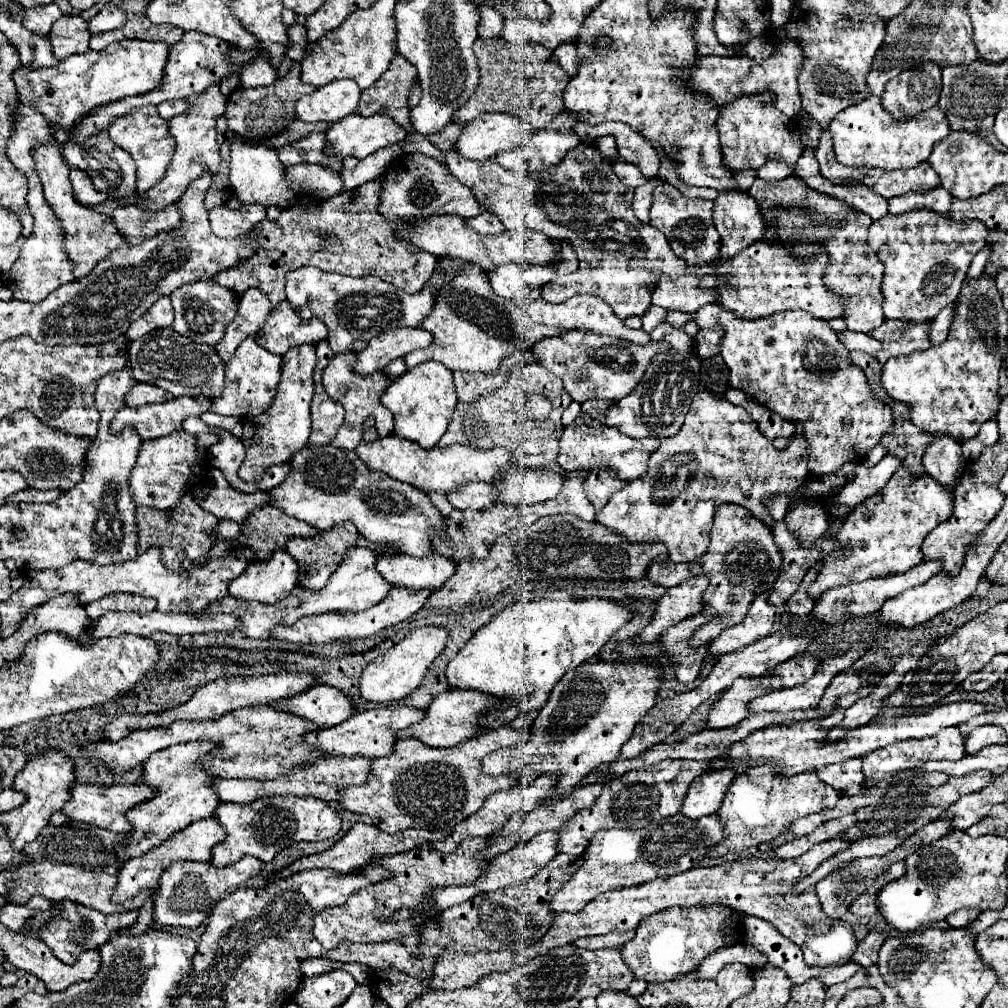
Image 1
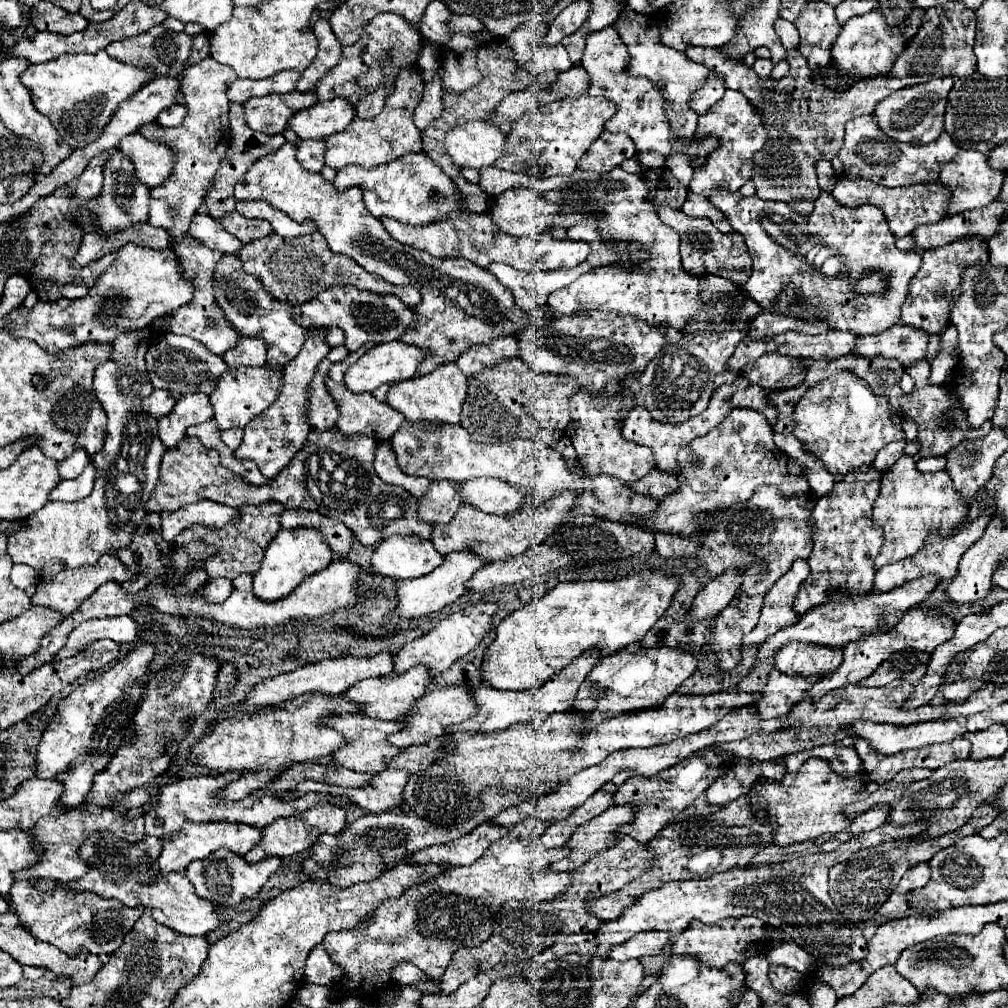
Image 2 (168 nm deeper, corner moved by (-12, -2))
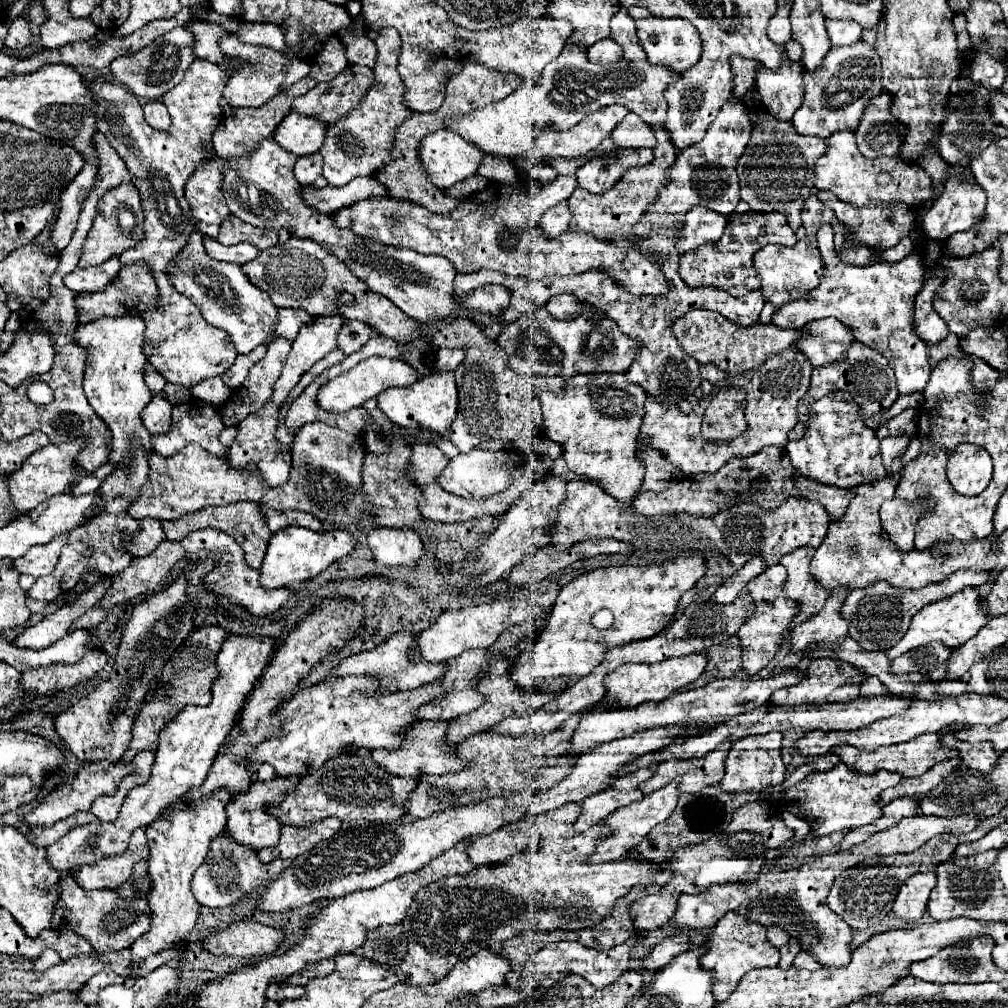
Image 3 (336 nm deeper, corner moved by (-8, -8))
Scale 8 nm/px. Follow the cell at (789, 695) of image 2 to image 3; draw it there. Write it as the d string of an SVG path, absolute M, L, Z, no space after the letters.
M802 656L798 668L806 672L806 678L784 690L774 692L772 702L778 706L800 706L800 704L822 704L828 702L830 694L838 686L860 686L866 680L862 670L854 672L854 666L832 660L832 658L808 658Z

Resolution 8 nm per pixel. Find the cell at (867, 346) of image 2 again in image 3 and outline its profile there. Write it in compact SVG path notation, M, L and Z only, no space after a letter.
M822 318L802 328L798 348L808 354L812 366L828 366L834 360L846 358L846 350L854 342L854 334L834 318Z

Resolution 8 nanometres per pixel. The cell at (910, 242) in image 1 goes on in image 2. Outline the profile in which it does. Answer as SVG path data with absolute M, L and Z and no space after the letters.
M958 238L946 246L922 252L922 266L910 280L908 296L902 304L902 324L922 328L930 334L942 334L950 322L950 306L958 298L962 270L974 264L988 264L988 248L982 238Z

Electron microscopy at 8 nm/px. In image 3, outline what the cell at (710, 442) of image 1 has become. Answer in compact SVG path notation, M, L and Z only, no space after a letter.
M722 386L710 400L704 422L702 422L702 436L710 442L718 440L732 440L740 436L748 426L744 420L746 408L746 392L738 386Z

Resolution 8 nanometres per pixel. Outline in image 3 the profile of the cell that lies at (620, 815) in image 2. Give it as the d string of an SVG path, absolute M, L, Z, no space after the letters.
M678 780L670 782L668 786L644 796L642 800L636 800L624 808L618 808L616 812L612 812L602 824L604 826L610 826L612 828L612 836L608 836L606 840L602 840L594 852L594 856L590 856L590 862L592 864L598 864L598 862L612 862L612 860L618 860L620 856L624 856L624 852L630 852L630 848L634 850L636 844L642 842L642 838L646 838L646 834L660 822L664 822L676 808L676 802L678 802Z

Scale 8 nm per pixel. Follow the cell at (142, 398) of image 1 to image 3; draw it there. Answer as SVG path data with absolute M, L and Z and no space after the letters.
M156 394L150 404L142 410L142 422L150 430L150 434L166 434L172 422L172 404L164 398L164 394Z

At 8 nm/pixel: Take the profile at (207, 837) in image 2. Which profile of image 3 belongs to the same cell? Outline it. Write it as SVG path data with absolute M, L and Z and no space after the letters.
M276 774L274 780L268 780L266 784L254 782L248 792L238 794L238 800L232 800L226 808L226 812L228 812L226 830L234 836L234 840L238 840L240 844L252 846L256 850L276 846L278 838L280 838L282 822L276 816L268 814L266 808L270 808L270 804L280 804L282 796L286 796L286 792L290 792L290 788L294 788L294 784L298 784L298 780L302 780L302 778L300 776L278 776Z

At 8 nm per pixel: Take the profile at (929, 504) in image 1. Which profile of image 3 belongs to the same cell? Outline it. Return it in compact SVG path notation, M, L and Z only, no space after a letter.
M890 498L880 508L880 520L882 528L888 534L888 538L900 548L900 550L912 550L914 548L914 532L916 522L924 510L932 506L926 500L908 502L900 498Z

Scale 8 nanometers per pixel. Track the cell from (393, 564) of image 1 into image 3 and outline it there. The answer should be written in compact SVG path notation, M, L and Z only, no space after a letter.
M378 528L368 532L368 548L384 566L412 566L424 554L420 536L410 528Z

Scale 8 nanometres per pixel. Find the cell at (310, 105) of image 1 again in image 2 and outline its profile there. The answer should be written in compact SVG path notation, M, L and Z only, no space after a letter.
M346 98L318 102L290 118L290 128L300 138L326 138L342 132L356 118L356 108Z

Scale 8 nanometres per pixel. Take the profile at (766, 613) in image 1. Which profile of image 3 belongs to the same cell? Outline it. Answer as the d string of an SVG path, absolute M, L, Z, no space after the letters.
M798 548L780 560L780 564L788 570L784 594L790 598L796 598L796 602L800 604L800 614L796 616L796 624L806 622L808 616L814 616L814 612L820 612L820 608L826 604L824 600L830 596L822 588L822 584L818 584L812 578L812 572L810 572L812 556L814 556L814 548Z

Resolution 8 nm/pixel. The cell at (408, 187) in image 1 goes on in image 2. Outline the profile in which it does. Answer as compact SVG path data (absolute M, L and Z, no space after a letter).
M424 152L406 154L390 164L382 164L370 170L360 166L346 166L338 170L334 178L334 186L338 190L346 190L350 186L360 186L364 192L364 204L374 218L394 218L402 224L426 226L434 222L442 222L456 212L468 212L458 200L462 196L454 190L454 182L442 172L438 164L434 164Z

